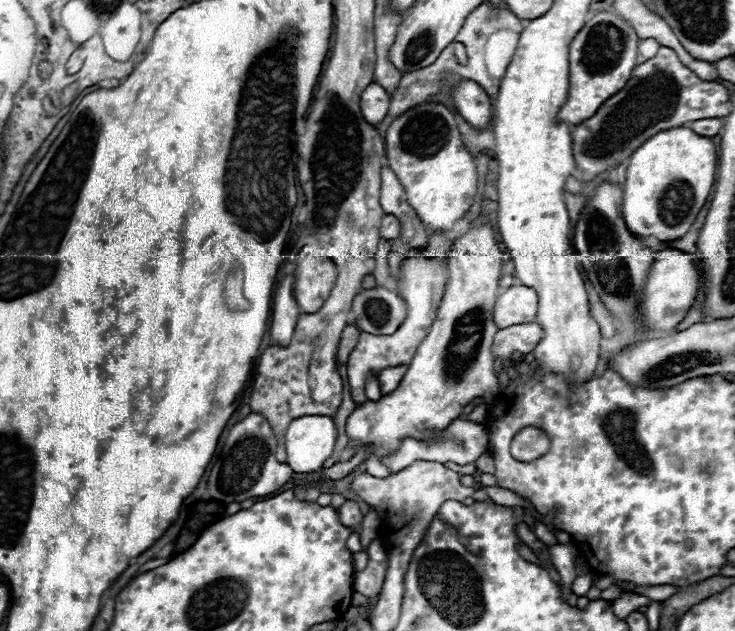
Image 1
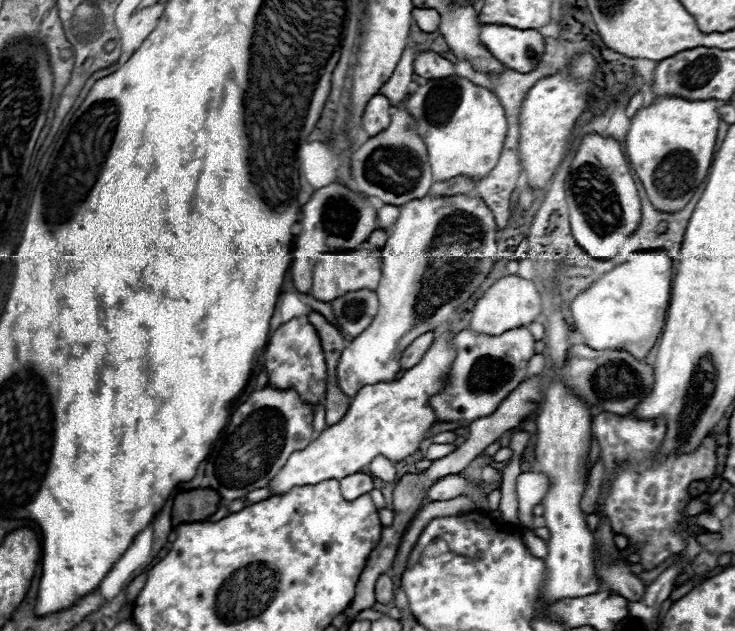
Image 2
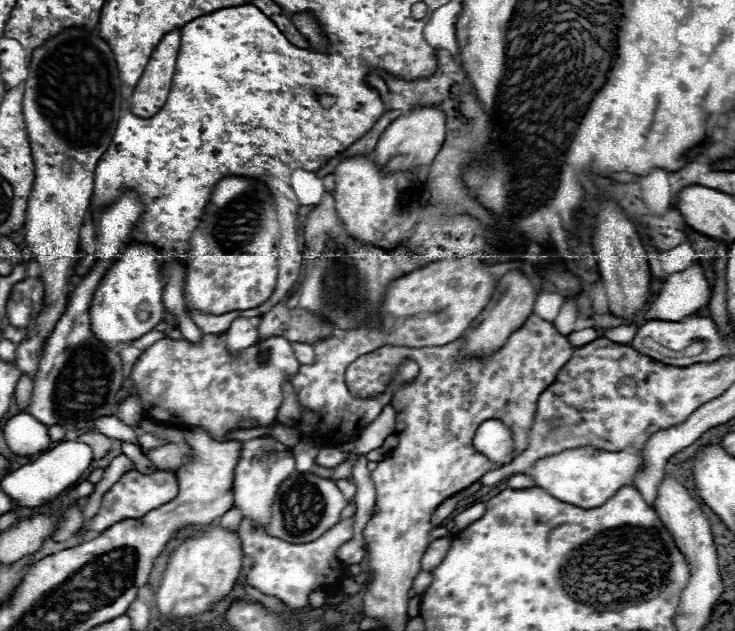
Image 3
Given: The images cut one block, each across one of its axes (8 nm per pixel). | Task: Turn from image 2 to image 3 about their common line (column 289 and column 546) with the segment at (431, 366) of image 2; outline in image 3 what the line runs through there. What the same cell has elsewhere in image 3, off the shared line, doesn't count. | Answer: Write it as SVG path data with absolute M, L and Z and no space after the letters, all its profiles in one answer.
M574 448L538 460L530 468L528 476L534 478L536 486L548 490L558 500L564 500L578 508L598 508L606 500L610 500L620 488L634 486L632 480L640 472L642 464L644 462L640 460L640 454L606 452L596 448Z

